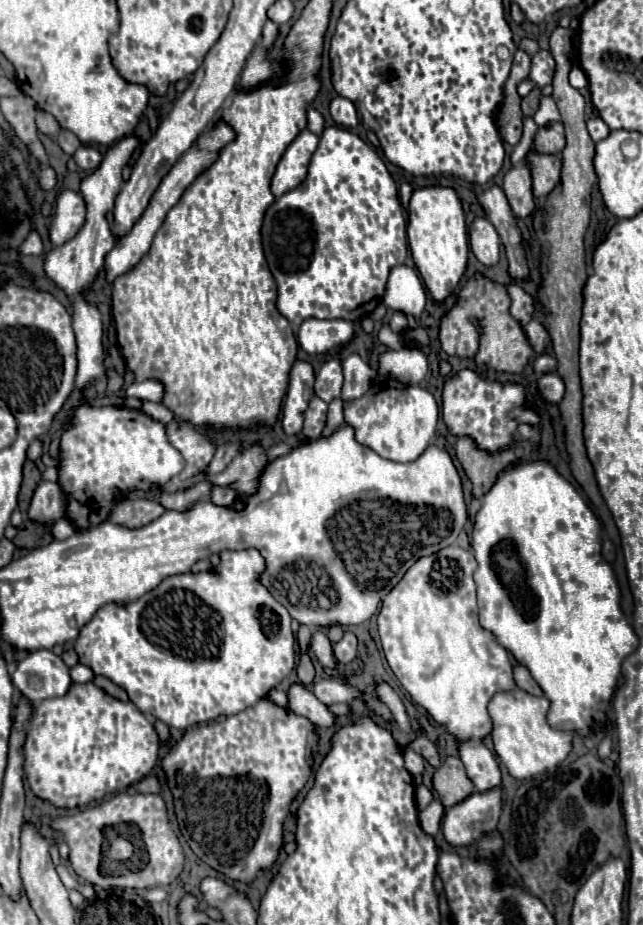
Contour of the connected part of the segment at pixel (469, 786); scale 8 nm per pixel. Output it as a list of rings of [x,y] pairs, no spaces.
[[[447,757],[445,763],[435,771],[433,789],[445,807],[459,803],[473,793],[473,783],[469,781],[459,757]]]

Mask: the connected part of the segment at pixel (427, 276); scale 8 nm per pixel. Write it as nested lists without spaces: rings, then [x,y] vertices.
[[[421,187],[415,189],[409,201],[409,223],[407,239],[413,261],[419,269],[421,279],[425,281],[431,297],[441,303],[455,289],[467,267],[467,225],[461,209],[461,201],[451,187]]]

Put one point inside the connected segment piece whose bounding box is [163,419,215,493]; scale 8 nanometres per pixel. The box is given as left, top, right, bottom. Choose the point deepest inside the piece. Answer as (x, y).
(194, 446)

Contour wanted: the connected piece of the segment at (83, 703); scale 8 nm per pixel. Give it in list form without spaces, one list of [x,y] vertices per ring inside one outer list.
[[[73,683],[63,697],[43,699],[25,741],[25,775],[31,791],[59,809],[83,807],[129,787],[151,773],[159,759],[153,723],[133,701],[119,701],[93,683]]]

